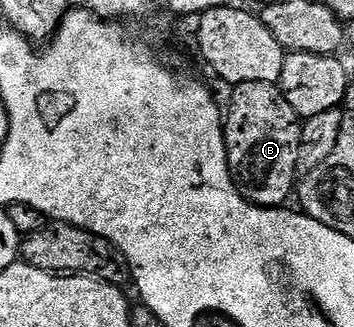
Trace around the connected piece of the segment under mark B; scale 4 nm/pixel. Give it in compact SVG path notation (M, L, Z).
M244 82L233 85L231 92L234 93L230 96L230 109L227 107L224 112L224 127L228 166L234 184L238 187L238 193L249 204L259 204L261 208L281 208L287 203L289 196L291 199L295 195L296 181L300 176L297 166L302 130L300 118L294 113L292 106L288 106L277 84Z

